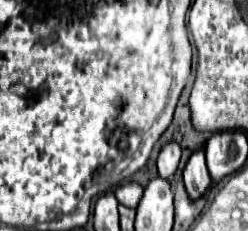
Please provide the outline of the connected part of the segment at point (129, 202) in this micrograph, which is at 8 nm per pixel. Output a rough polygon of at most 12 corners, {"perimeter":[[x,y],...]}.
{"perimeter":[[126,182],[114,188],[118,202],[128,208],[138,206],[142,186]]}

